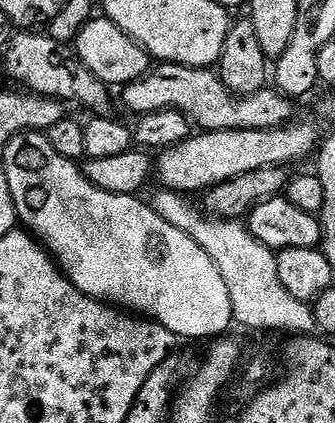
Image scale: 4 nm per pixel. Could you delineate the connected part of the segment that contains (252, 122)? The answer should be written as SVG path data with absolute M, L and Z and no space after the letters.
M165 61L159 62L135 83L127 83L120 95L123 105L135 111L135 116L151 115L154 111L179 111L202 131L267 131L284 127L295 118L295 100L273 86L265 86L255 95L234 95L217 70Z

